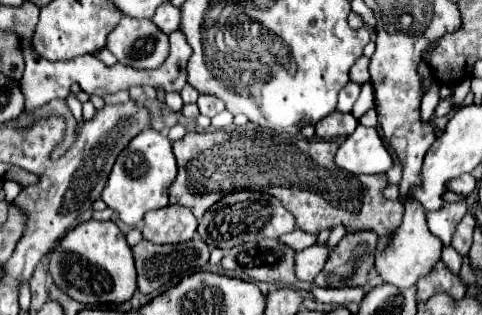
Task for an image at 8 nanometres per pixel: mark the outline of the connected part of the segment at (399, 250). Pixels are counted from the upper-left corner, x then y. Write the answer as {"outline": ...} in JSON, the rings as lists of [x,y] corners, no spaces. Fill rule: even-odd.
{"outline":[[[408,203],[408,207],[404,209],[406,209],[404,221],[396,231],[396,239],[392,239],[392,247],[384,251],[380,259],[376,259],[376,271],[380,273],[380,277],[386,283],[396,285],[400,289],[414,287],[420,277],[426,277],[434,269],[434,265],[440,261],[440,253],[442,253],[442,243],[440,239],[436,239],[436,235],[428,231],[426,213],[420,207],[420,203]]]}

